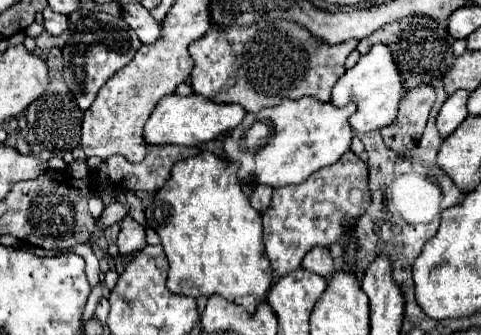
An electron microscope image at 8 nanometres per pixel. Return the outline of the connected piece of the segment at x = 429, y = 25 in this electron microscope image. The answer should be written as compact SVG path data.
M412 16L412 18L392 22L380 30L376 30L374 34L362 38L358 42L356 50L360 54L366 54L374 44L386 44L390 48L390 52L398 64L398 70L402 74L402 84L406 86L406 90L412 90L414 86L422 86L422 84L434 84L454 64L452 38L448 36L446 26L428 16Z

